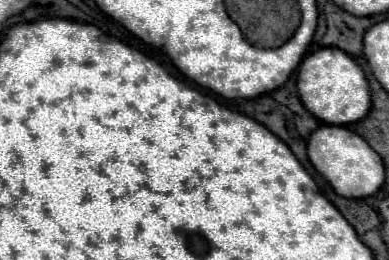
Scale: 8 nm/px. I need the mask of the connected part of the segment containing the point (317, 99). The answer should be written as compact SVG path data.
M323 47L303 59L297 89L305 109L323 123L331 125L355 123L363 119L371 107L369 86L361 67L337 47Z

